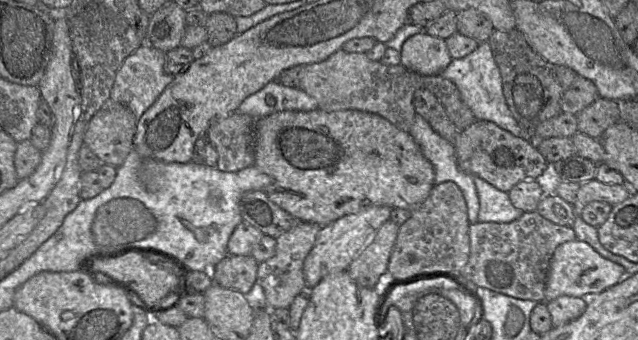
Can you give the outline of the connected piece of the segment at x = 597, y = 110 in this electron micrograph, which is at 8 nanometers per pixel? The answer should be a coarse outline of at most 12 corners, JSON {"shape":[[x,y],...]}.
{"shape":[[597,98],[576,115],[578,132],[599,139],[620,121],[620,102]]}

